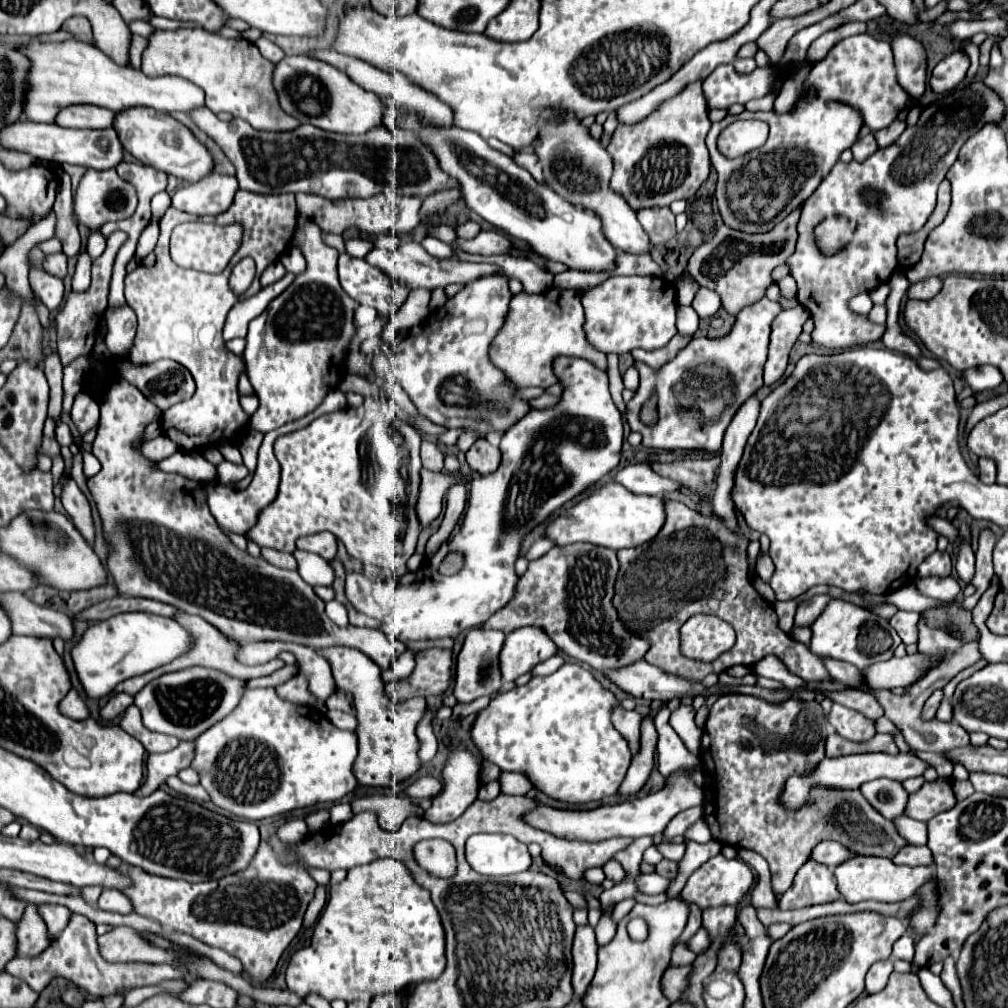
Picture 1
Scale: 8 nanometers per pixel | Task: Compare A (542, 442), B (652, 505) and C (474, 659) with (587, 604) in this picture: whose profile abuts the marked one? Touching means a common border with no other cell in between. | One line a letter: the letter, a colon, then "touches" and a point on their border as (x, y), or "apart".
A: touches (504, 604)
B: touches (587, 542)
C: touches (494, 629)

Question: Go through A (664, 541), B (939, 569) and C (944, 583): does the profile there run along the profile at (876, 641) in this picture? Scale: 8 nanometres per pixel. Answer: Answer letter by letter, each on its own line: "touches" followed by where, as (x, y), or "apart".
A: touches (814, 652)
B: apart
C: apart

